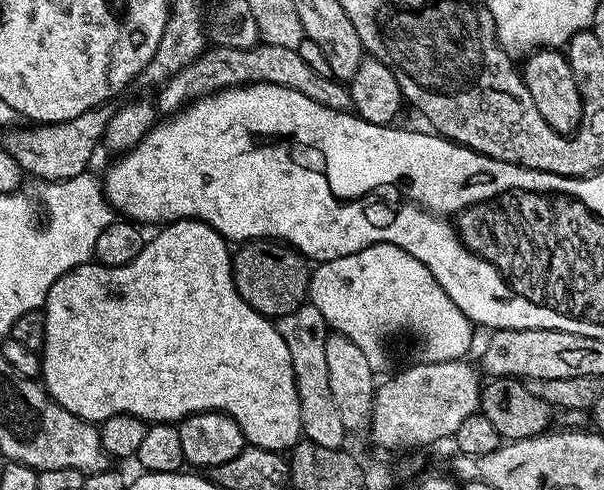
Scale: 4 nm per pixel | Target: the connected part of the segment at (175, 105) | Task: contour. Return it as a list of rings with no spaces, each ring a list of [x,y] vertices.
[[[260,44],[253,48],[225,48],[212,45],[204,50],[201,57],[193,60],[193,64],[189,64],[158,87],[157,106],[164,115],[170,116],[197,98],[215,94],[218,90],[227,90],[230,86],[251,86],[254,82],[268,82],[293,88],[293,92],[301,92],[302,95],[309,96],[309,100],[317,100],[323,106],[331,106],[335,110],[347,110],[351,105],[350,89],[342,81],[313,72],[313,68],[309,68],[309,64],[301,60],[298,50]]]

